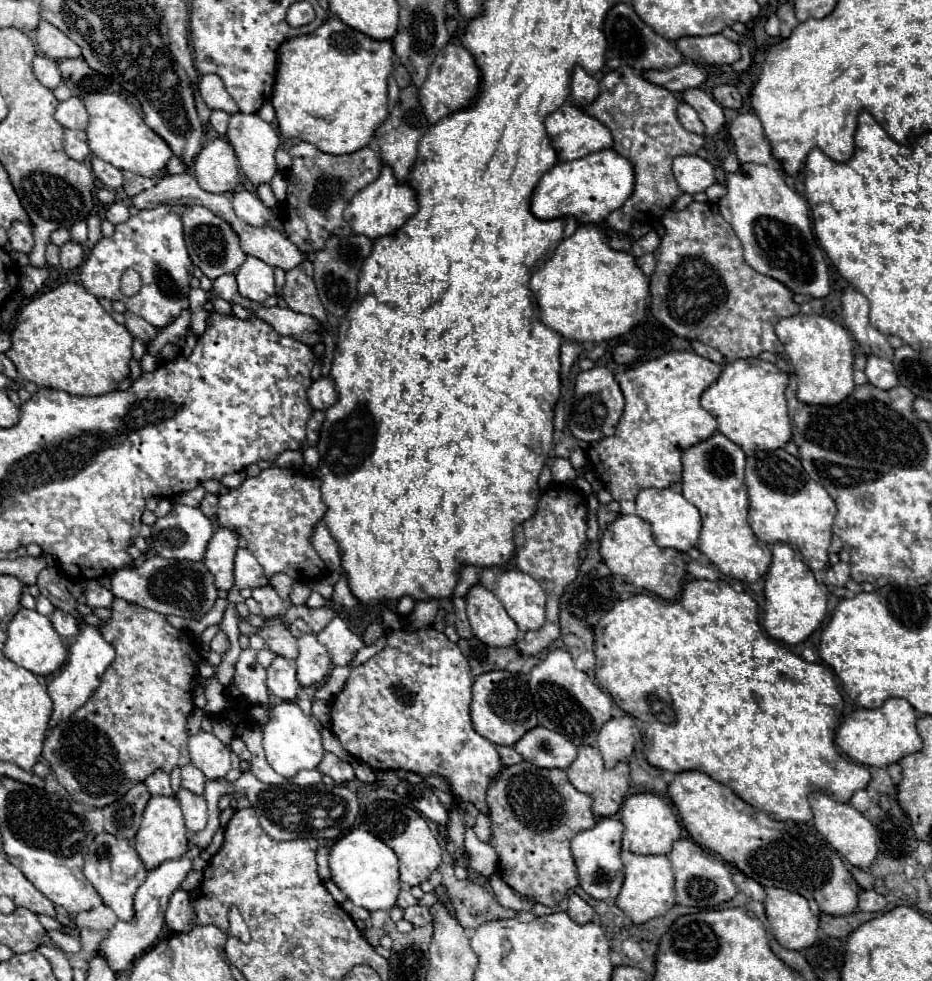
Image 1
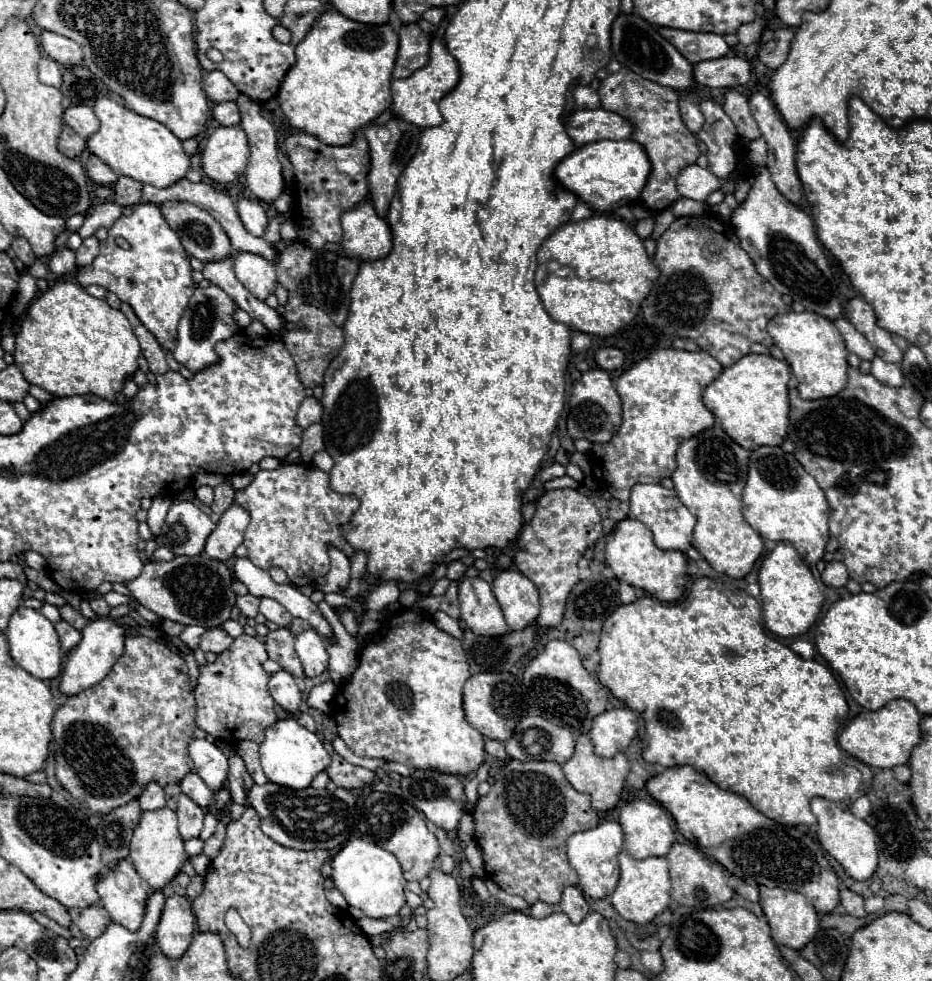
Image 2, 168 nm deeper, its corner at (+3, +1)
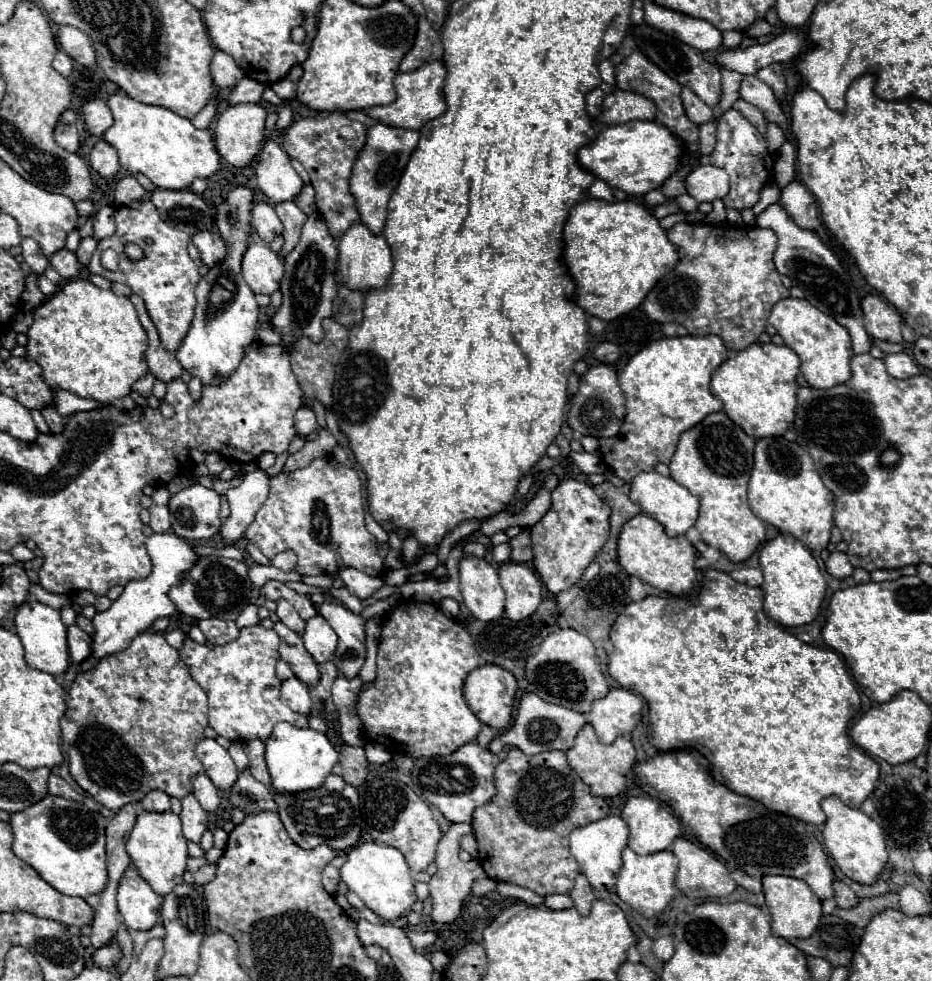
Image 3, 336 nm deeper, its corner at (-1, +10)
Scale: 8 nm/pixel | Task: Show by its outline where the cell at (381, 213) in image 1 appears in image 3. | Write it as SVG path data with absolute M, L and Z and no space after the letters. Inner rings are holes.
M363 222L353 224L339 242L339 272L341 280L349 288L359 288L361 292L367 292L367 288L383 288L387 282L387 276L391 274L393 260L391 260L391 248L383 234L373 234Z

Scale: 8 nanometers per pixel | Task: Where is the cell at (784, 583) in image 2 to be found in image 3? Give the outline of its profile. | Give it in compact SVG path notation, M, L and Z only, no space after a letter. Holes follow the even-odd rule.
M779 534L775 540L769 540L763 544L759 552L759 562L765 578L761 590L765 592L767 616L787 628L813 622L819 614L825 590L827 590L827 582L813 554L795 536Z

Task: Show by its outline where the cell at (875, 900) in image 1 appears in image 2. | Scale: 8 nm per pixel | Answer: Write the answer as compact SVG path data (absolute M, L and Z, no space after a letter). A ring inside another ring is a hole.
M841 887L839 901L841 901L841 907L845 909L845 913L849 913L853 917L865 917L867 915L863 909L863 899L857 893L849 891L847 887Z

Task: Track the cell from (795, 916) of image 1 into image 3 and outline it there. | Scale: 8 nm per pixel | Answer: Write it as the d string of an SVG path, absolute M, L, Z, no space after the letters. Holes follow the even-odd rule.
M765 876L763 878L765 904L771 912L771 928L775 936L783 938L809 938L821 920L821 900L815 892L803 884L803 880L795 880L789 876Z

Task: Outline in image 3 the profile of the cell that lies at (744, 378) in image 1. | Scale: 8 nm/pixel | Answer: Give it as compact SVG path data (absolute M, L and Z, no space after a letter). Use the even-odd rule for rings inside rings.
M773 342L751 344L725 360L713 372L711 394L723 402L725 414L737 426L741 426L747 436L783 436L789 424L795 420L795 376L801 366L801 362L797 360L797 354L787 346L777 346Z

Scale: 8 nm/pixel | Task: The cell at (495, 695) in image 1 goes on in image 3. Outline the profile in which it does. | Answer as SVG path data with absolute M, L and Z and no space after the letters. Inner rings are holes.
M487 664L487 666L479 666L475 670L471 670L465 678L465 686L463 686L463 696L465 702L469 704L469 708L473 710L473 714L487 726L503 730L511 724L511 716L513 716L513 700L515 700L515 692L517 692L517 680L515 676L495 664Z

